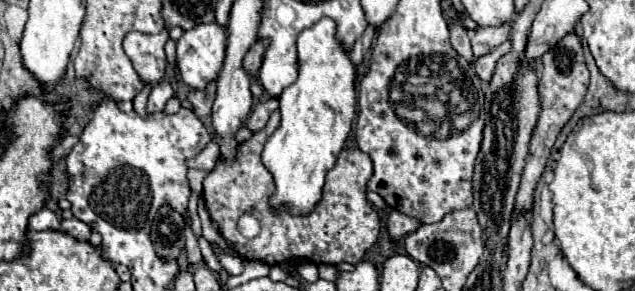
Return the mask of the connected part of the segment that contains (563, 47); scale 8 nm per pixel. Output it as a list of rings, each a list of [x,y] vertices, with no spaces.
[[[567,34],[557,46],[551,48],[551,52],[543,54],[541,64],[543,64],[541,80],[539,80],[541,116],[539,116],[537,126],[535,126],[533,136],[531,136],[529,156],[527,156],[521,186],[519,186],[519,192],[517,192],[517,202],[515,202],[517,210],[531,210],[533,208],[533,190],[535,190],[535,184],[537,184],[543,168],[545,168],[545,160],[549,156],[549,150],[553,148],[555,138],[561,132],[561,128],[565,126],[565,122],[571,118],[575,108],[581,104],[581,100],[587,92],[587,84],[589,84],[589,70],[585,68],[581,42],[575,34]]]

